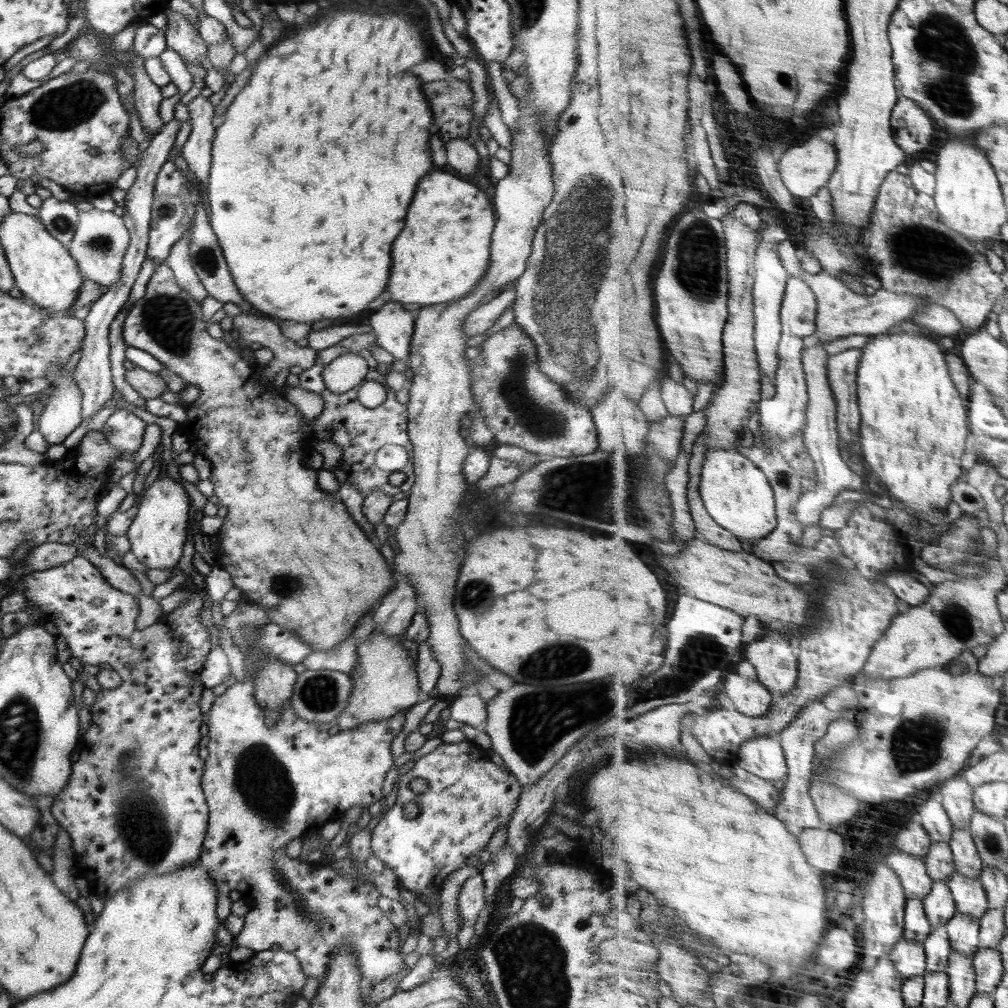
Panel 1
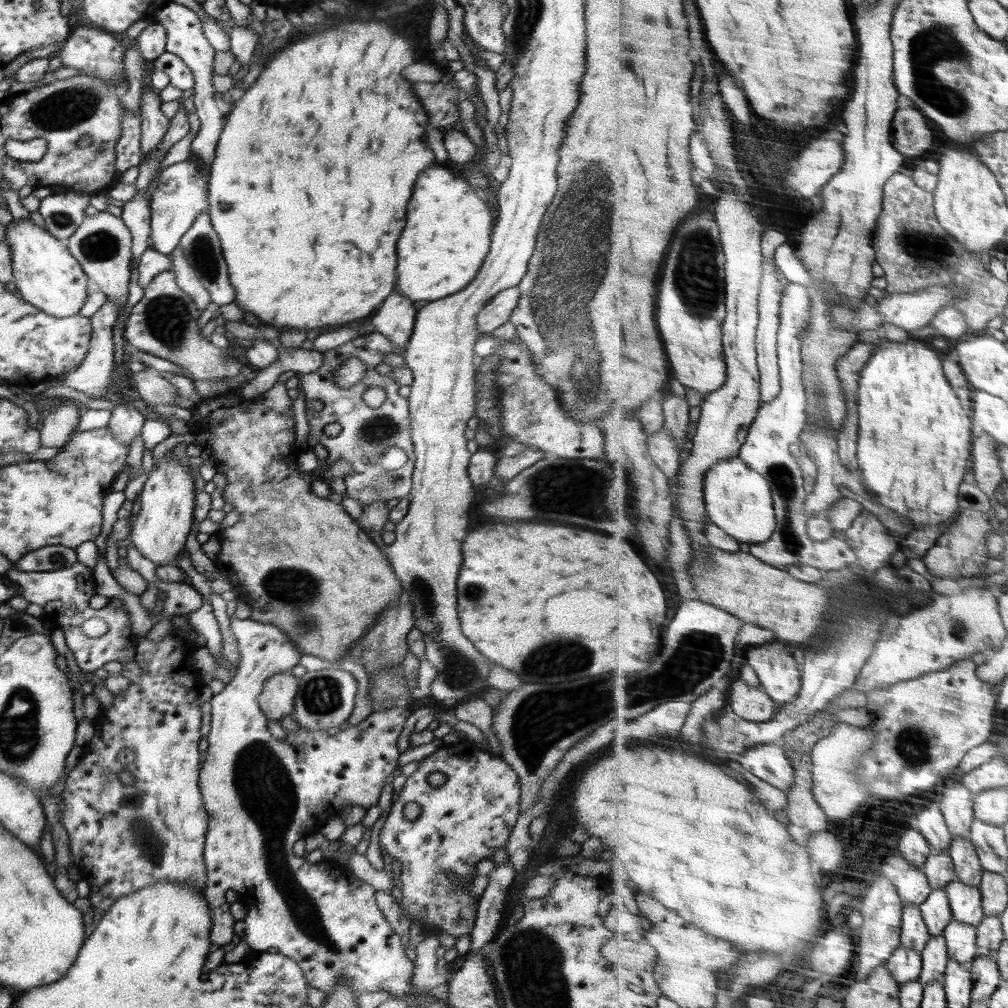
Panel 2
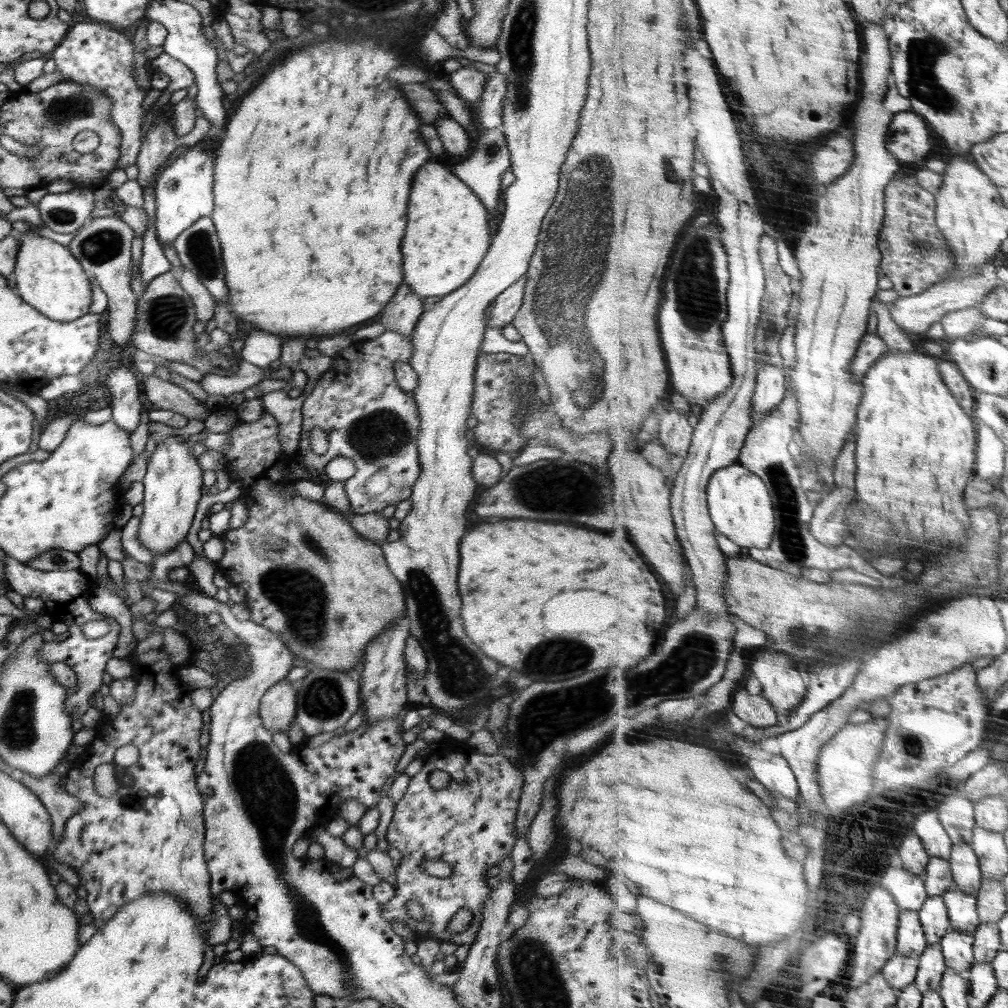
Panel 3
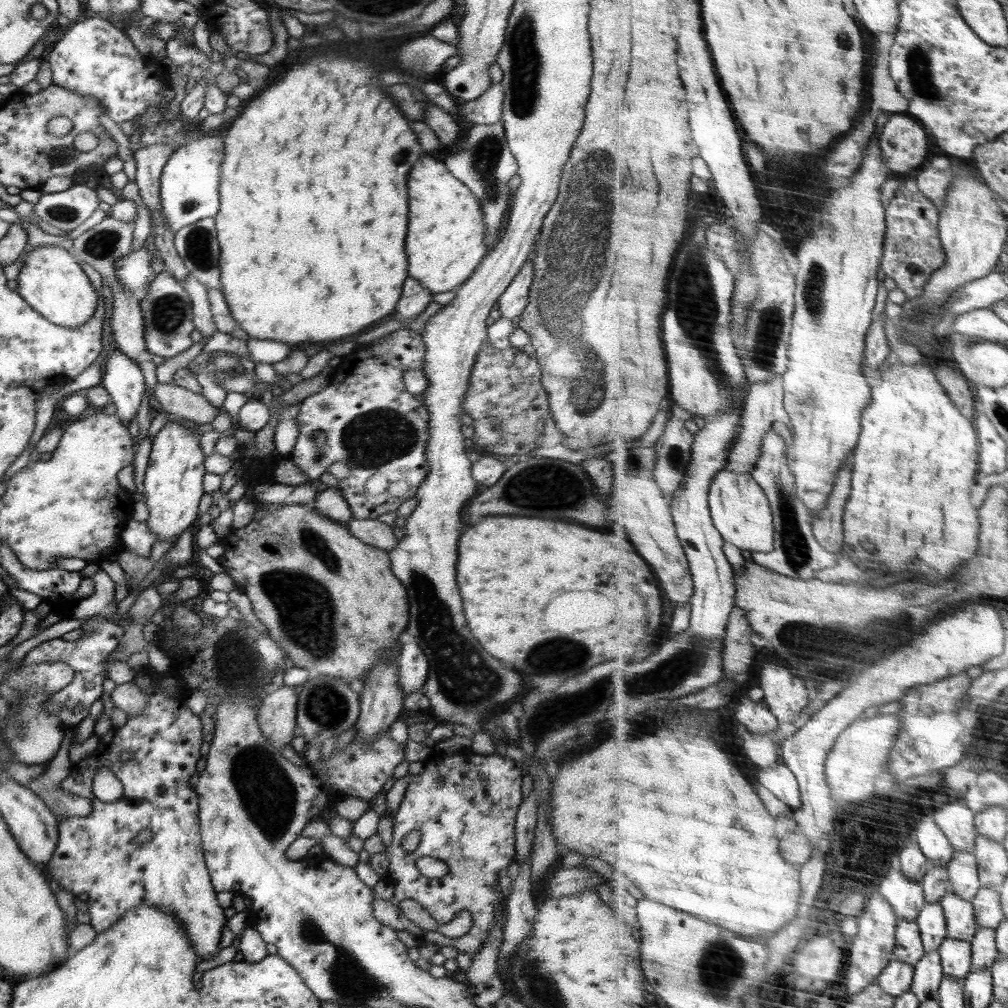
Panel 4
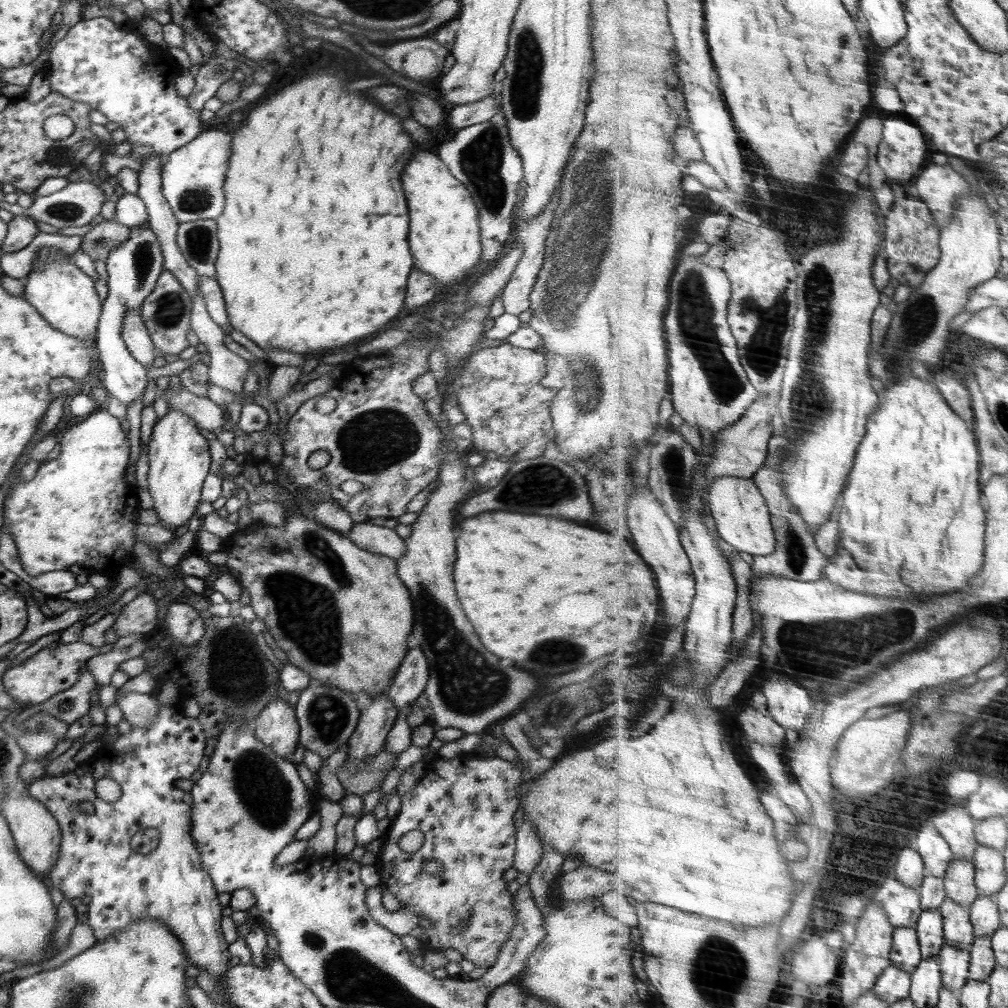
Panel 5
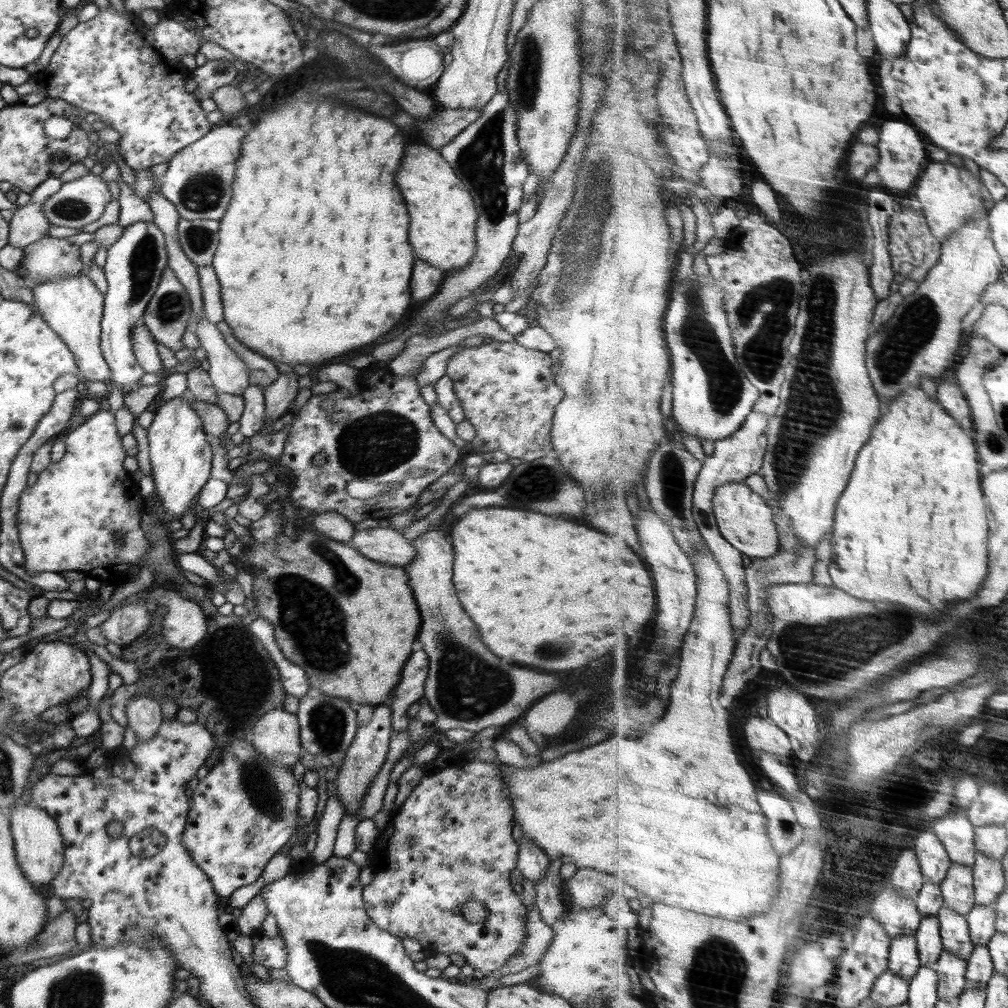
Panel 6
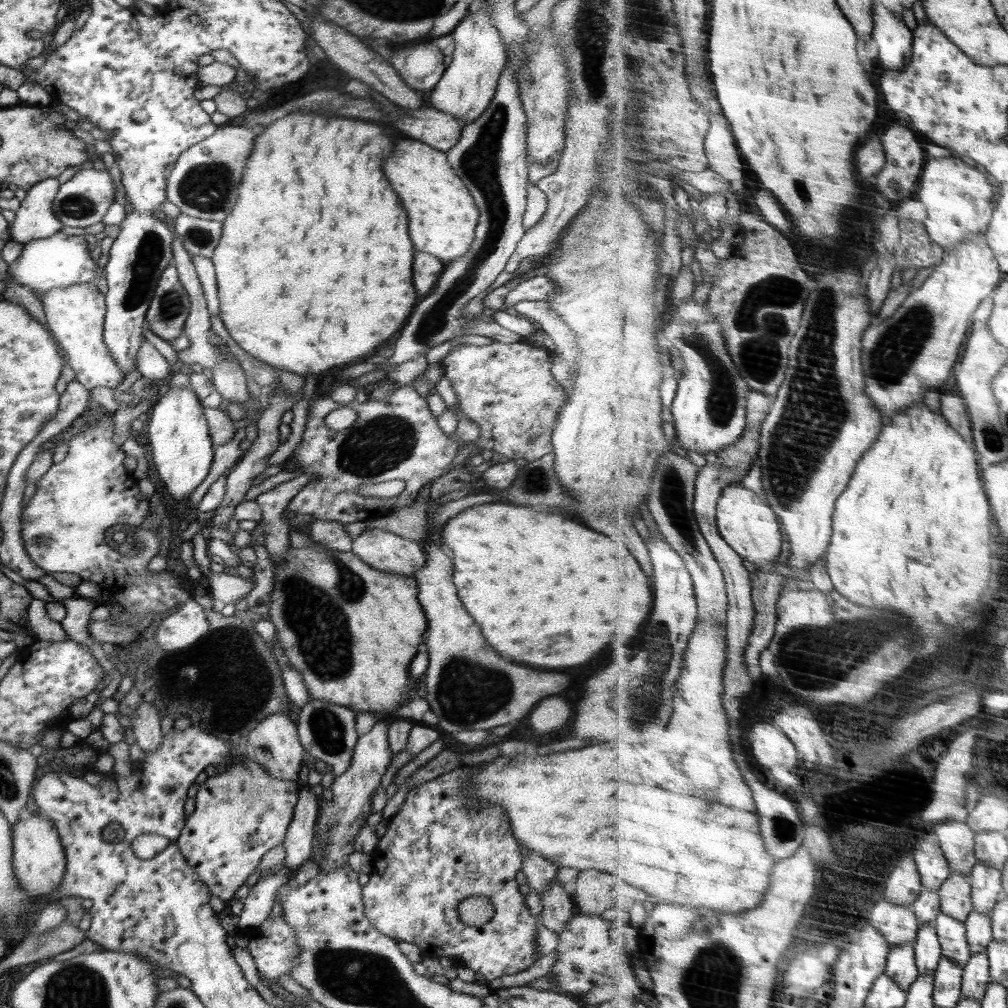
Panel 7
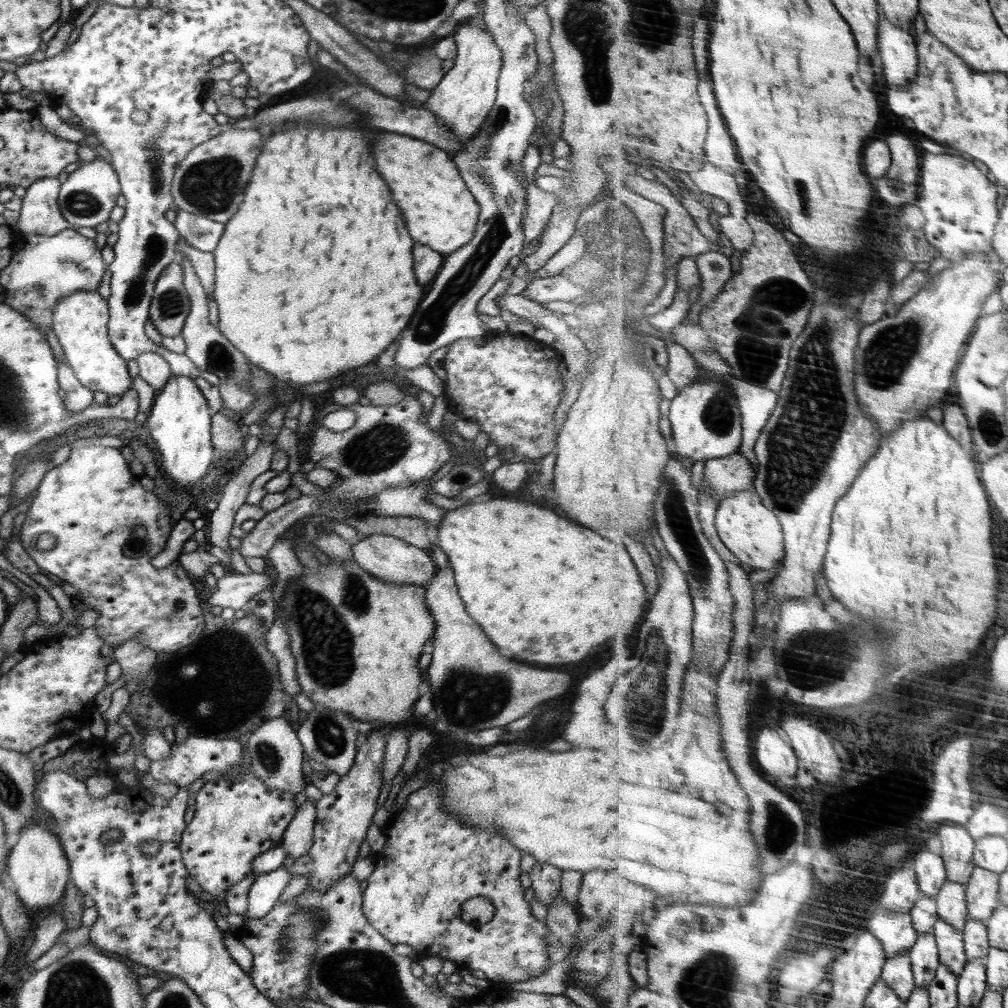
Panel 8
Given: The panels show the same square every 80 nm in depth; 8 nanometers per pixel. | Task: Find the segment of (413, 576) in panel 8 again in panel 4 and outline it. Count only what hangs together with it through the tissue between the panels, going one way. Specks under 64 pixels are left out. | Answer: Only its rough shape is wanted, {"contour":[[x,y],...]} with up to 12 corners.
{"contour":[[352,518],[352,536],[387,553],[397,547],[393,527],[374,518]]}

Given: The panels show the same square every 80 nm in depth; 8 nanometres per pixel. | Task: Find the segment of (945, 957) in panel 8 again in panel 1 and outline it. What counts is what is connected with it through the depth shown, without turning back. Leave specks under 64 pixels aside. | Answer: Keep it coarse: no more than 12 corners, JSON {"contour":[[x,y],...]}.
{"contour":[[961,872],[948,880],[960,912],[989,911],[983,879]]}

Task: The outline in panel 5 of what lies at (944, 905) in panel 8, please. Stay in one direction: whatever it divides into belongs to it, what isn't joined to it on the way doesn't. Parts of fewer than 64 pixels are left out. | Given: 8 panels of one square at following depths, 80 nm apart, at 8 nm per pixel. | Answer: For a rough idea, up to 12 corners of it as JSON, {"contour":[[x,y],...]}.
{"contour":[[952,861],[945,887],[966,908],[981,895],[975,861]]}

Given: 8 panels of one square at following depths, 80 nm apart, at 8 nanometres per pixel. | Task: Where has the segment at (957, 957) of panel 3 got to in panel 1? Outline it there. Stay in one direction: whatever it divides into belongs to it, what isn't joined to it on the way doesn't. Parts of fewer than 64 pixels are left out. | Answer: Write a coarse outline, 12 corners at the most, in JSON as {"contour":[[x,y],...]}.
{"contour":[[958,914],[947,924],[953,950],[980,951],[981,919]]}

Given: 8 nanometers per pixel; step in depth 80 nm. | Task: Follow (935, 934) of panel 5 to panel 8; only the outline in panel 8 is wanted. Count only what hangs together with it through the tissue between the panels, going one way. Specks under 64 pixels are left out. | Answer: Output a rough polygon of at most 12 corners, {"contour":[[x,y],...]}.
{"contour":[[934,931],[910,951],[917,986],[930,986],[942,966]]}

